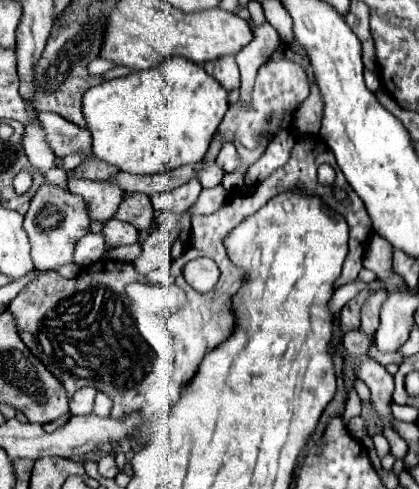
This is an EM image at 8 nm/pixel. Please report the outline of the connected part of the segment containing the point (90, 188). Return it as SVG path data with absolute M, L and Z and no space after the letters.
M66 170L66 176L68 176L70 192L84 198L92 220L106 222L116 214L116 210L124 198L124 192L118 184L84 180L84 178L78 178L74 174L74 170Z

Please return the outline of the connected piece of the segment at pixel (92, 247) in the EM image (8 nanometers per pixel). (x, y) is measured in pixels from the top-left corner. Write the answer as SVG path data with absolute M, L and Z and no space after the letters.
M88 232L84 238L80 238L80 242L75 246L73 263L78 268L86 268L93 263L102 259L103 252L106 250L106 240L104 234L98 232Z

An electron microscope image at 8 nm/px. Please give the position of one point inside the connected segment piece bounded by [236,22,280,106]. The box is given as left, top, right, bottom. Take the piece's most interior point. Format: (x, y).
(266, 40)

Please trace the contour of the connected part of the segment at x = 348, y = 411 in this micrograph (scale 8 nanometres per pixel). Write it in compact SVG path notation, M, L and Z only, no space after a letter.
M352 389L348 395L348 401L346 403L345 412L343 415L344 422L349 422L349 420L355 416L358 416L362 409L362 402L356 392Z

